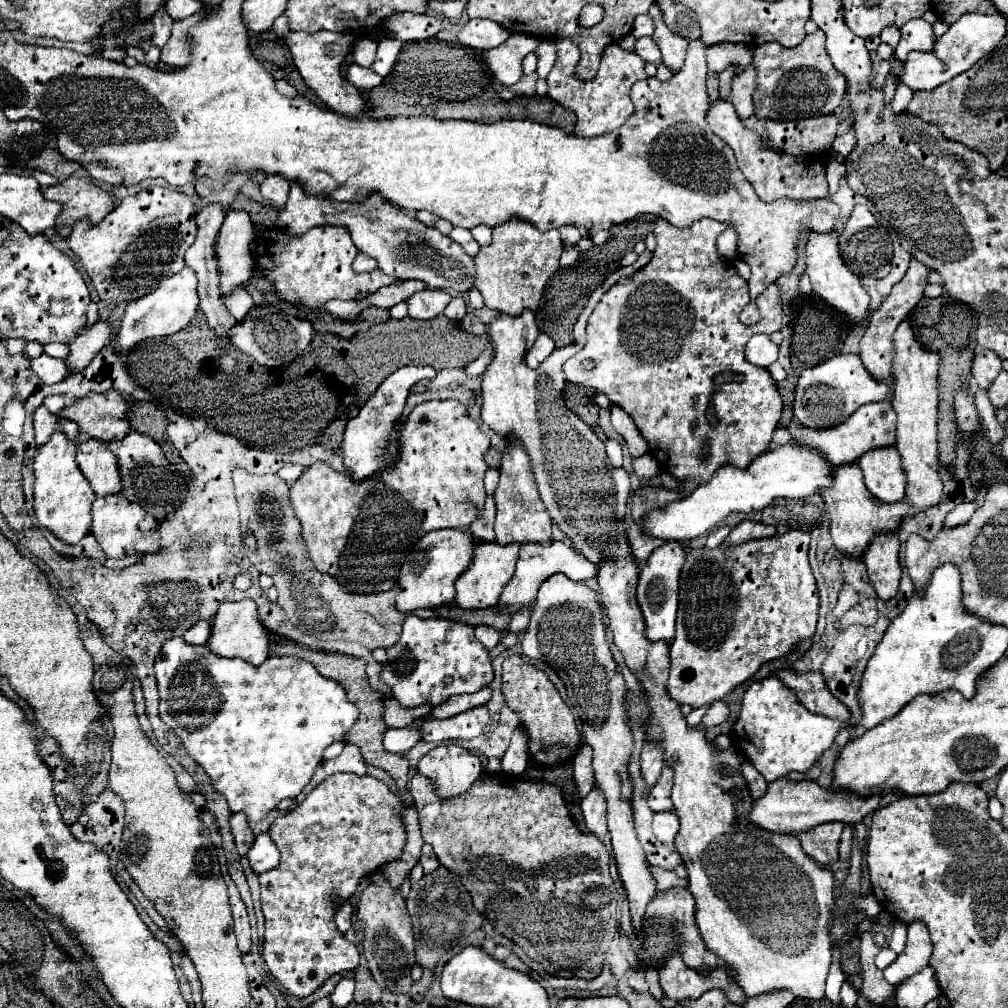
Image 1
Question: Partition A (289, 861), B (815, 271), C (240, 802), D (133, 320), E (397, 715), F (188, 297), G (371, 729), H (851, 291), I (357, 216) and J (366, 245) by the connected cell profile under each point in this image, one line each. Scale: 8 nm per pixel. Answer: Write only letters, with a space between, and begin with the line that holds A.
A
B H
C
D F
E
G
I J

